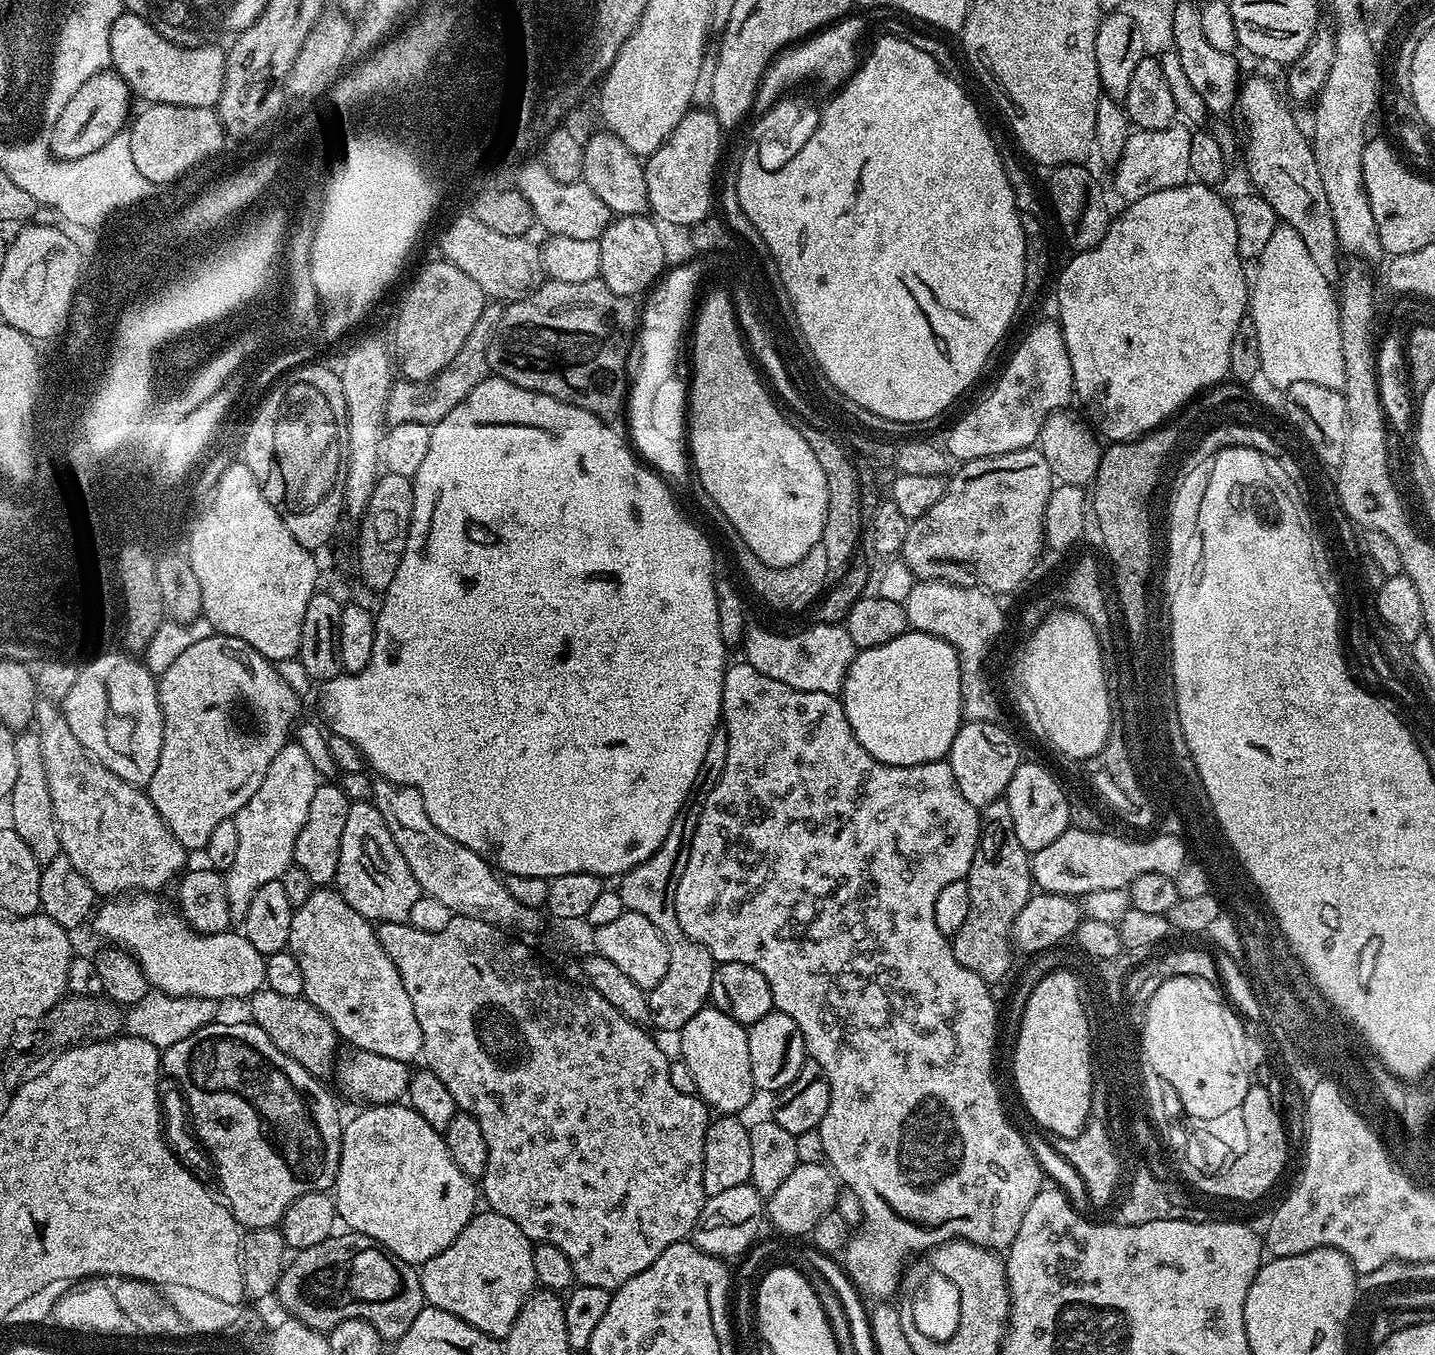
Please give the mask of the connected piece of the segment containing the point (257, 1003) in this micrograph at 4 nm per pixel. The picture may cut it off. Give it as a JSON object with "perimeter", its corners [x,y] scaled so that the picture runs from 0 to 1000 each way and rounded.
{"perimeter":[[[185,728],[174,736],[174,741],[175,755],[185,760],[188,769],[191,769],[191,772],[194,772],[197,778],[205,781],[205,784],[210,785],[221,796],[225,795],[225,791],[232,790],[233,783],[235,782],[236,765],[231,755],[216,739],[213,738],[211,735],[199,737],[197,734],[191,734],[191,731]]]}

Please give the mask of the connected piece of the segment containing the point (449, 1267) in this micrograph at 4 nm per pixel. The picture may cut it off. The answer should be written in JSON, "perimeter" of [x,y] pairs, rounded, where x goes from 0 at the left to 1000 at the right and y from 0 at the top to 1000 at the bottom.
{"perimeter":[[[342,893],[332,894],[329,901],[322,908],[322,911],[319,911],[319,914],[316,914],[316,917],[314,917],[311,923],[302,925],[302,928],[300,928],[292,937],[295,959],[300,965],[318,970],[328,979],[338,983],[339,986],[353,987],[365,960],[374,950],[371,920],[371,916],[368,915],[367,911],[364,911],[364,908],[361,908],[361,905],[355,902],[355,899]]]}

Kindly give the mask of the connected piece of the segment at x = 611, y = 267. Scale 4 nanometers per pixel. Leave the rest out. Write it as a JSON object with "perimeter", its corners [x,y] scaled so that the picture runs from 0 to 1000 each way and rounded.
{"perimeter":[[[451,159],[427,162],[417,176],[419,182],[418,205],[426,216],[436,220],[452,215],[463,200],[463,190],[457,165]]]}

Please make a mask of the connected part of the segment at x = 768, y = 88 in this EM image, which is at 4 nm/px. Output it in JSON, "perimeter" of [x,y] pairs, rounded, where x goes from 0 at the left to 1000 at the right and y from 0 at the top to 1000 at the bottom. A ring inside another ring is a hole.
{"perimeter":[[[594,10],[582,15],[580,18],[572,21],[571,25],[561,27],[547,36],[546,43],[541,43],[535,47],[532,57],[530,58],[527,67],[525,83],[532,85],[541,76],[548,65],[550,61],[555,61],[560,58],[571,58],[576,63],[585,64],[590,60],[597,48],[595,32],[600,28],[603,16],[597,10]],[[548,43],[548,44],[546,44]]]}

